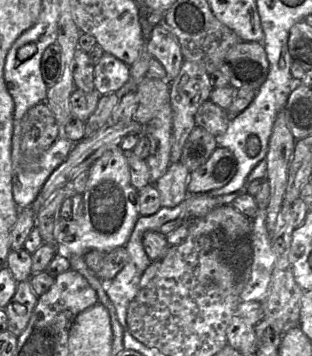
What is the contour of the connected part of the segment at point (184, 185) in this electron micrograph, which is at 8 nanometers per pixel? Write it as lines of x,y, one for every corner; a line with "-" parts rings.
181,161
170,164
165,175
155,183
163,207
175,208
187,198
190,174

